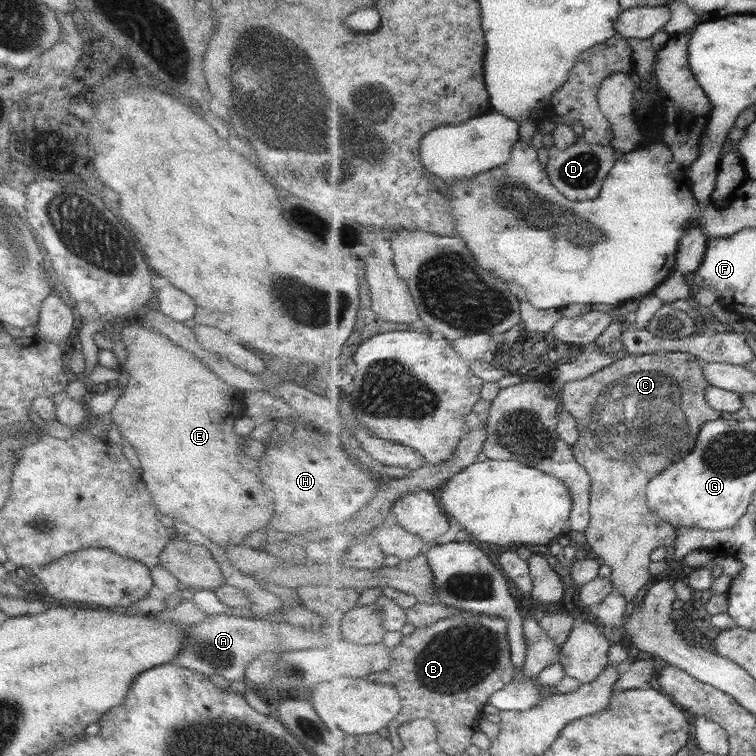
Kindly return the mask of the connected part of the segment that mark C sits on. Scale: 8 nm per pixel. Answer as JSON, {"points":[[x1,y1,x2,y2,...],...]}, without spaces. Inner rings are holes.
{"points":[[684,352,622,355,603,370,583,380,565,383,559,390,563,408,579,420,580,440,575,446,574,454,593,480,592,519,584,532,587,538,586,548,598,555,604,564,613,568,611,580,615,591,623,593,628,602,639,594,639,590,651,578,651,554,659,546,675,545,678,538,676,528,668,522,661,522,649,508,650,480,656,477,659,470,691,454,699,439,701,428,706,423,721,418,721,412,709,404,706,396,712,384,705,376,704,367,705,364,700,359]]}

